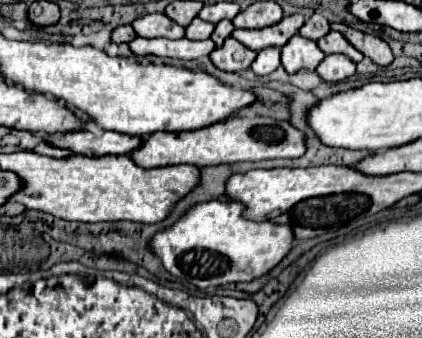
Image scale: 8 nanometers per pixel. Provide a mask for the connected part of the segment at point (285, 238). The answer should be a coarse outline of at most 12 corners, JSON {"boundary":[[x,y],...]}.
{"boundary":[[196,203],[148,247],[200,289],[252,281],[290,251],[290,225]]}

